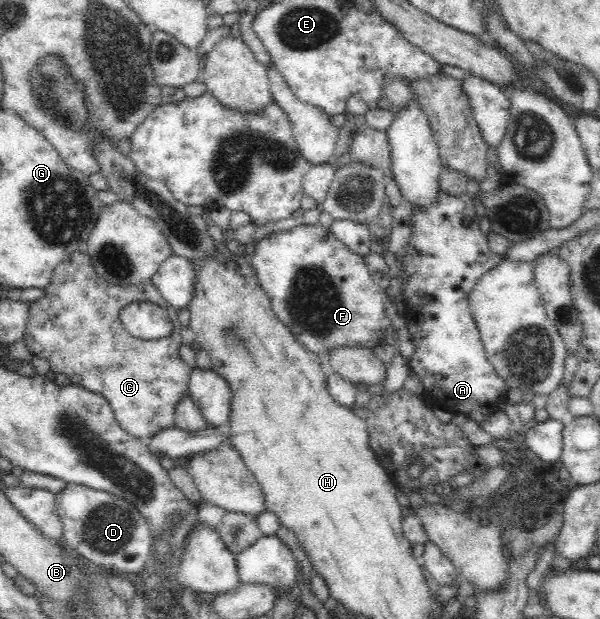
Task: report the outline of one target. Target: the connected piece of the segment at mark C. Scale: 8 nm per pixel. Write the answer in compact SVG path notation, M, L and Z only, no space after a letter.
M74 251L68 258L60 263L54 271L51 283L47 287L46 297L29 303L29 321L23 336L30 351L40 358L50 362L51 370L56 372L61 380L97 392L105 396L113 408L119 425L130 436L146 441L157 432L173 426L174 408L178 400L188 390L189 378L192 368L179 356L179 347L184 343L182 330L178 320L179 310L172 308L173 330L160 340L132 338L122 322L120 322L120 308L136 301L148 301L162 306L168 310L168 302L162 298L154 283L142 283L131 287L122 287L108 284L96 275L88 254Z

